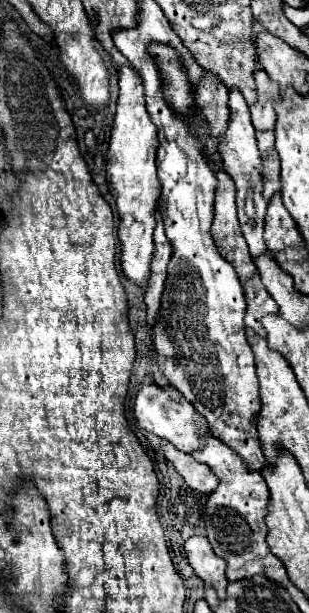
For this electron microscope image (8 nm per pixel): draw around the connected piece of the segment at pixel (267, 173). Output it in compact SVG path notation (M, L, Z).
M275 149L269 151L269 157L263 159L263 199L269 201L275 193L281 191L281 177L279 177L279 157L275 155Z

